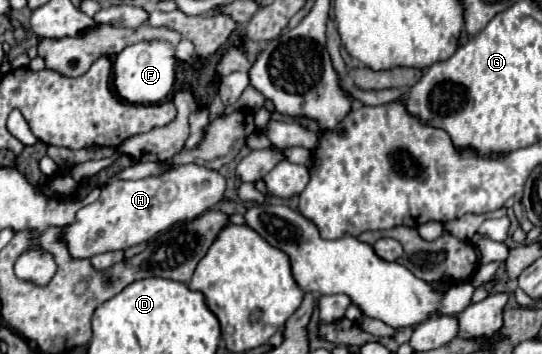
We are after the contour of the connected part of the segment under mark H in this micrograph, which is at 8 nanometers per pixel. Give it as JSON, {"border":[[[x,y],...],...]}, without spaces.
{"border":[[[195,164],[173,166],[163,176],[149,176],[141,180],[111,180],[107,186],[101,188],[99,200],[81,208],[77,212],[75,222],[65,226],[65,240],[67,240],[69,252],[73,258],[91,258],[101,252],[119,250],[119,248],[125,250],[129,246],[141,244],[149,240],[151,236],[171,228],[177,222],[185,222],[185,220],[193,220],[201,216],[203,212],[207,212],[209,208],[213,208],[217,202],[223,200],[225,188],[227,188],[227,180],[217,170],[209,170],[209,168],[195,166]]]}

